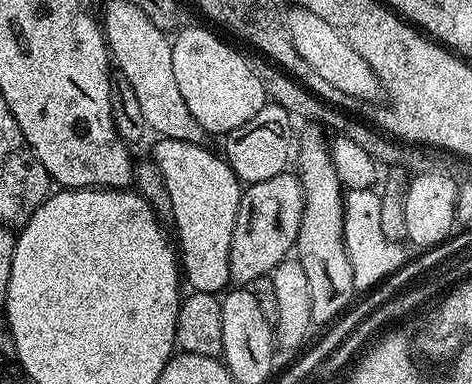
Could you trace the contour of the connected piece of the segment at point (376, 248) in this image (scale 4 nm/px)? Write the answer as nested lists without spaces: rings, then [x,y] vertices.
[[[373,189],[346,190],[343,195],[344,219],[341,222],[341,237],[345,242],[345,253],[353,270],[353,285],[358,292],[364,293],[377,286],[392,271],[398,271],[403,256],[396,242],[386,239],[381,229],[381,195]]]

